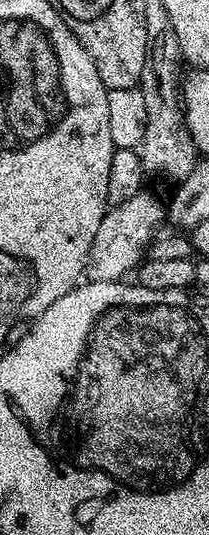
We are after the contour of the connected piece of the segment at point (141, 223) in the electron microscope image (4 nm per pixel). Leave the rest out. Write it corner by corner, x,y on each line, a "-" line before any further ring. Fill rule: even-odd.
142,193
131,197
131,201
114,203
106,210
103,221
99,221
99,229
95,233
95,241
89,250
87,275
94,283
116,283
124,280
125,275
134,270
142,262
141,250
150,242
149,234
160,223
166,222
166,204
153,195

